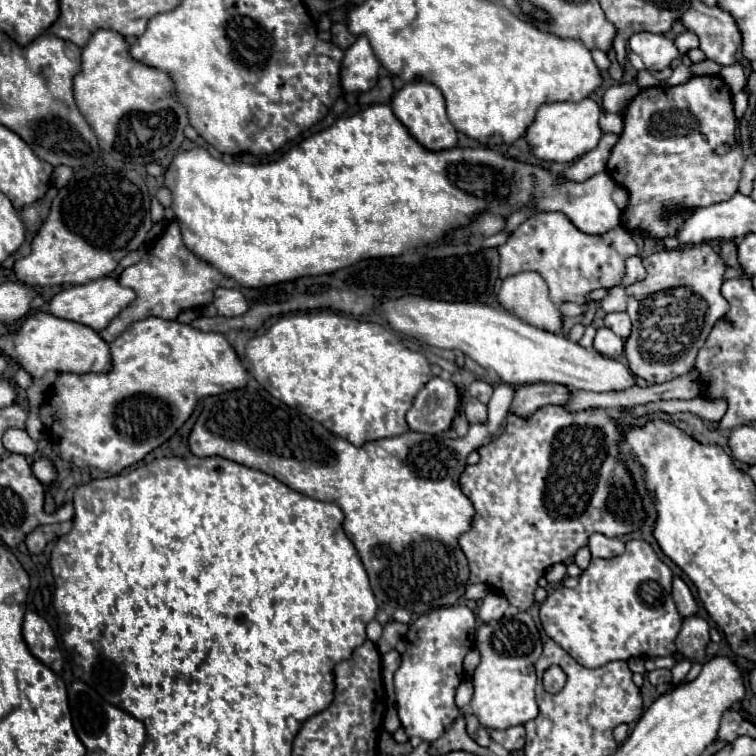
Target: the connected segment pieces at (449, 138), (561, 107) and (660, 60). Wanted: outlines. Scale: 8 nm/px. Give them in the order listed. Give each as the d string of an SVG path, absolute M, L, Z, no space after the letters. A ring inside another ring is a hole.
M415 77L413 81L405 83L403 89L391 97L391 109L397 115L397 119L409 129L409 133L427 149L441 151L457 145L457 131L445 115L445 99L441 89L425 81L423 77Z
M583 99L579 103L561 101L561 103L541 105L535 121L527 129L527 141L531 145L533 155L545 161L567 163L589 153L591 149L597 147L599 139L603 137L603 131L599 127L599 115L601 107L593 99Z
M647 31L631 35L629 49L643 59L649 71L661 71L669 67L673 59L679 57L679 51L669 37L647 33Z

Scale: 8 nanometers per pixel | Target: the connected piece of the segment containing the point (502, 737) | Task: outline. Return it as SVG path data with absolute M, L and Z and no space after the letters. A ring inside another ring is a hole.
M515 725L515 727L503 729L503 731L493 729L491 731L491 739L497 741L497 743L501 743L507 751L523 749L523 745L525 745L525 727L523 725Z

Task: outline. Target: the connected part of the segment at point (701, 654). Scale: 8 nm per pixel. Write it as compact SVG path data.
M687 617L677 635L677 651L689 661L705 659L705 645L709 643L709 625L701 617Z

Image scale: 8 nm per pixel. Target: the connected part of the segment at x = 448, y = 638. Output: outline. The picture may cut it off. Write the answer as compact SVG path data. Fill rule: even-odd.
M458 604L441 607L421 615L417 621L409 625L409 633L405 635L405 653L401 657L401 665L395 671L395 697L397 697L397 713L407 737L419 737L423 741L435 741L445 733L445 729L455 721L459 709L455 705L455 691L461 683L463 675L463 657L475 643L475 615L465 605Z

